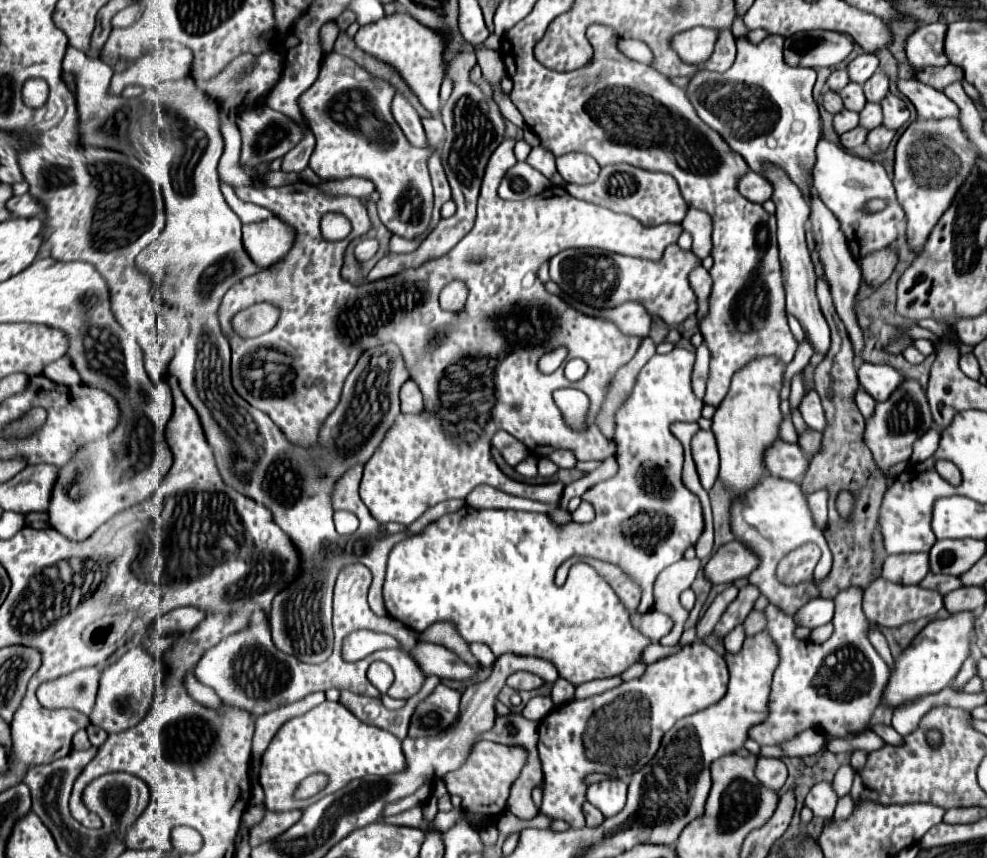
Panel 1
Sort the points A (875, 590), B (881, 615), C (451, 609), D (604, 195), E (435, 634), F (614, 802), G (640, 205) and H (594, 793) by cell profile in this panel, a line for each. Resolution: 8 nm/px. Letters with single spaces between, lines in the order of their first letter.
A B
C
D G
E
F H

